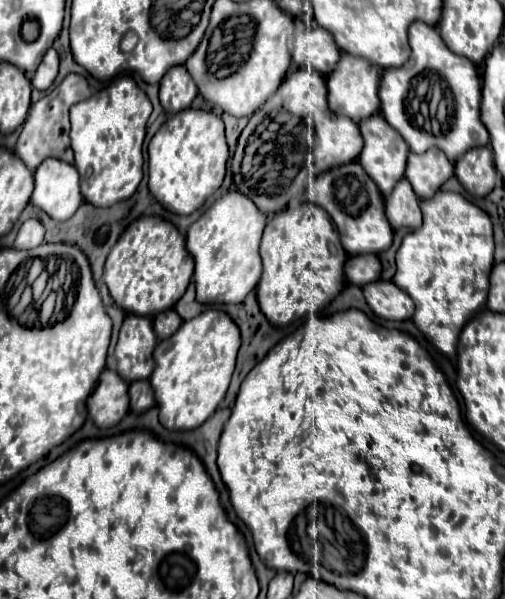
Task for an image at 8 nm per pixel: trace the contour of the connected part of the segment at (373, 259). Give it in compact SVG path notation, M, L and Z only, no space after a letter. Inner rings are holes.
M349 256L345 262L345 276L351 284L363 286L379 280L381 262L377 256Z

